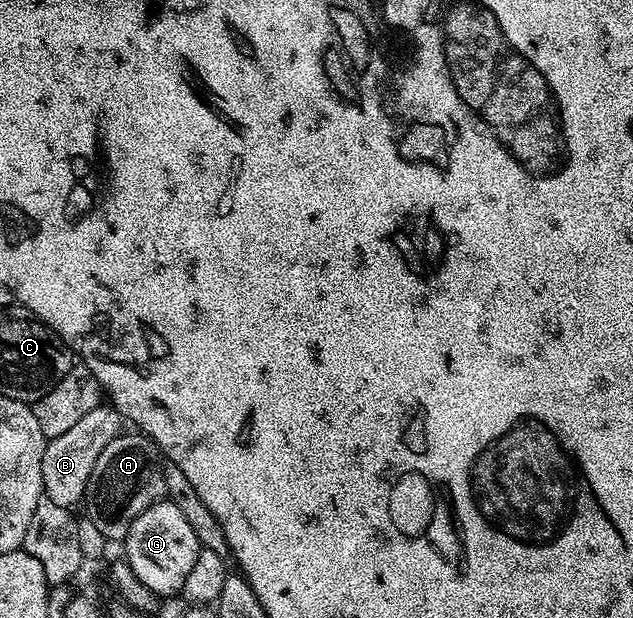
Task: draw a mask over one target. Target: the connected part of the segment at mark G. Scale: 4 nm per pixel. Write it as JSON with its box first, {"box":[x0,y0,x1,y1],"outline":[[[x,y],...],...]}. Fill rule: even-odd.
{"box":[124,498,202,598],"outline":[[[162,498],[157,503],[147,506],[139,518],[135,518],[124,538],[124,559],[135,570],[135,578],[147,586],[158,598],[177,596],[183,582],[187,582],[187,574],[191,570],[195,558],[202,548],[199,538],[195,538],[195,530],[183,518],[183,510],[172,504],[169,499]]]}

